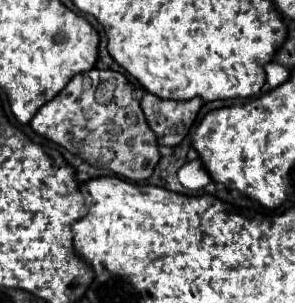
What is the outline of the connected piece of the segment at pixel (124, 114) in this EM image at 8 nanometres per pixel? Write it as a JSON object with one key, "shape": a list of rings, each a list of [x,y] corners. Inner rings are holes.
{"shape":[[[91,69],[75,75],[55,99],[37,111],[31,129],[65,147],[69,153],[75,153],[89,165],[109,169],[123,179],[145,181],[159,161],[157,139],[153,131],[149,131],[137,91],[127,75],[117,71]]]}

